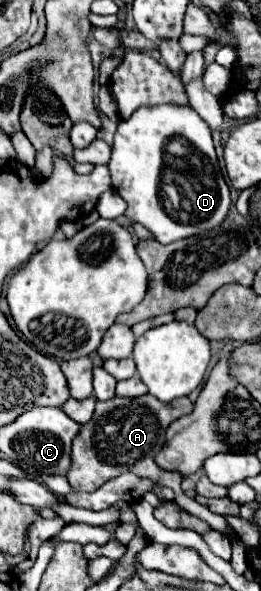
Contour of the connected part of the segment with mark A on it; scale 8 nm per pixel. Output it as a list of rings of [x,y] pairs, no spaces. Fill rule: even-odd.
[[[144,394],[138,398],[114,396],[112,400],[106,400],[106,402],[96,400],[96,408],[94,408],[90,422],[86,422],[80,428],[80,432],[74,436],[74,442],[72,442],[72,454],[70,454],[72,466],[66,472],[70,486],[76,492],[94,492],[104,482],[108,482],[124,472],[132,472],[136,476],[146,476],[150,480],[158,480],[160,486],[172,488],[175,494],[174,501],[181,508],[208,523],[213,530],[229,534],[231,528],[223,516],[212,513],[207,507],[185,495],[181,488],[182,474],[180,472],[162,470],[154,462],[156,454],[164,446],[166,428],[174,420],[178,420],[180,416],[186,416],[190,412],[192,412],[192,402],[188,398],[176,398],[168,404],[156,400],[152,394]]]

